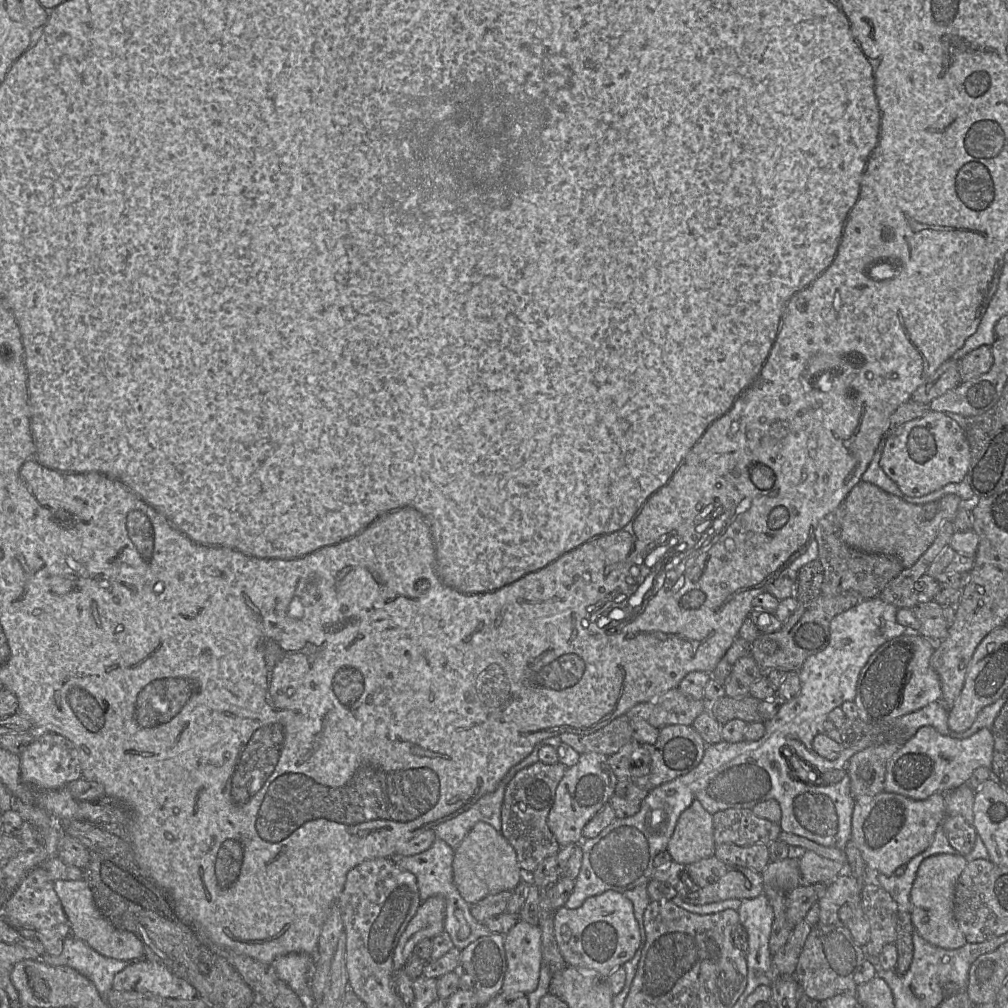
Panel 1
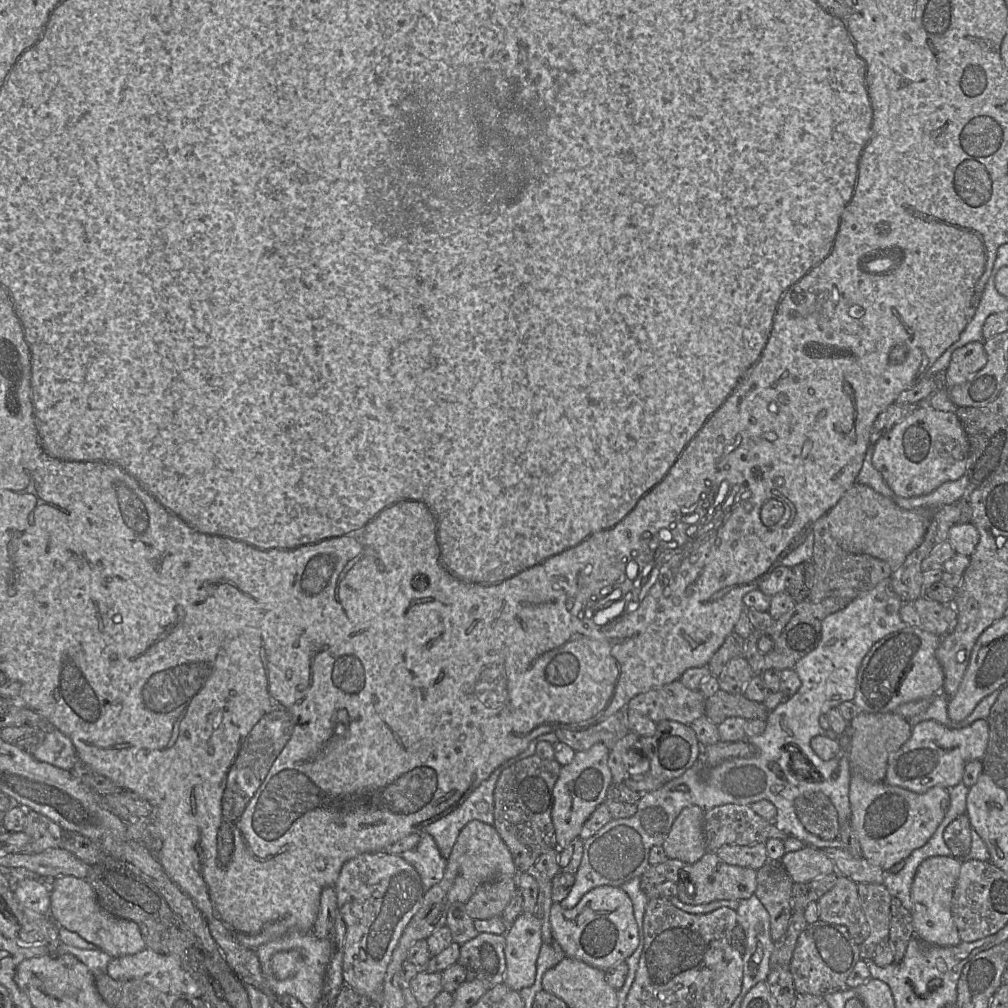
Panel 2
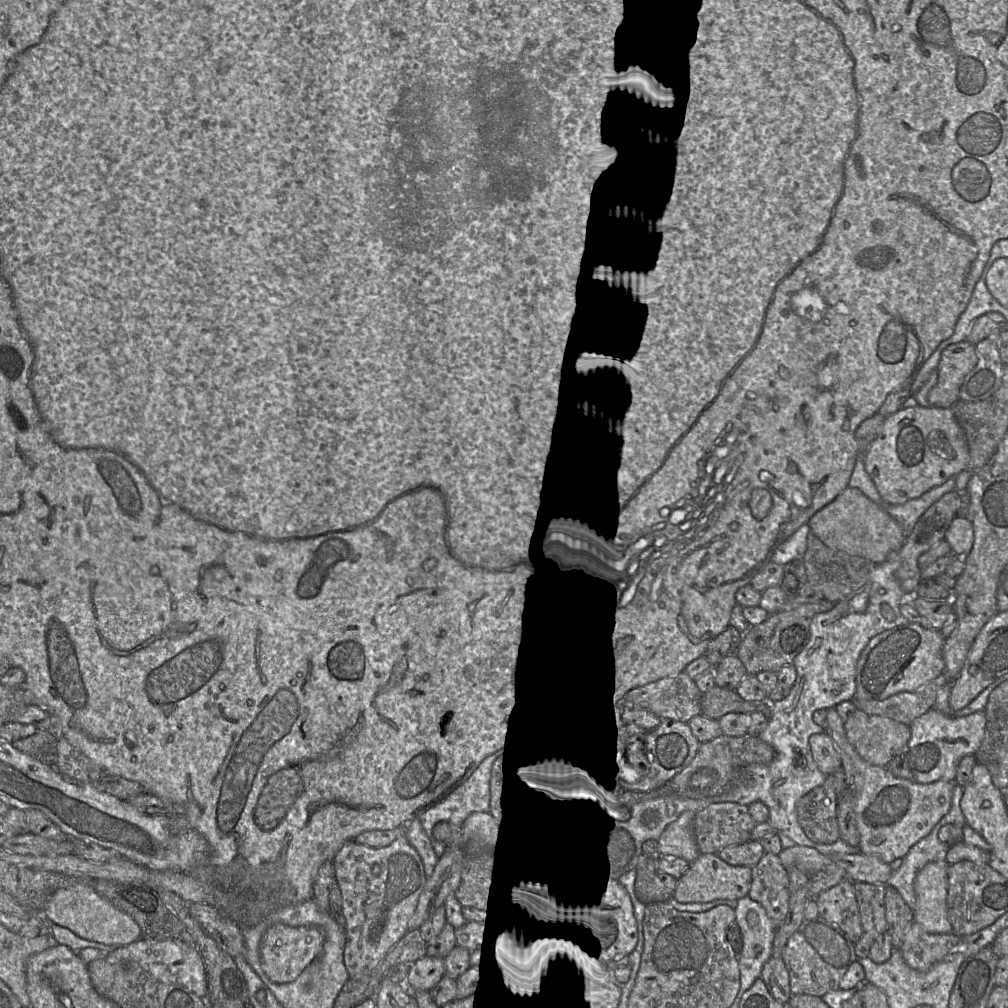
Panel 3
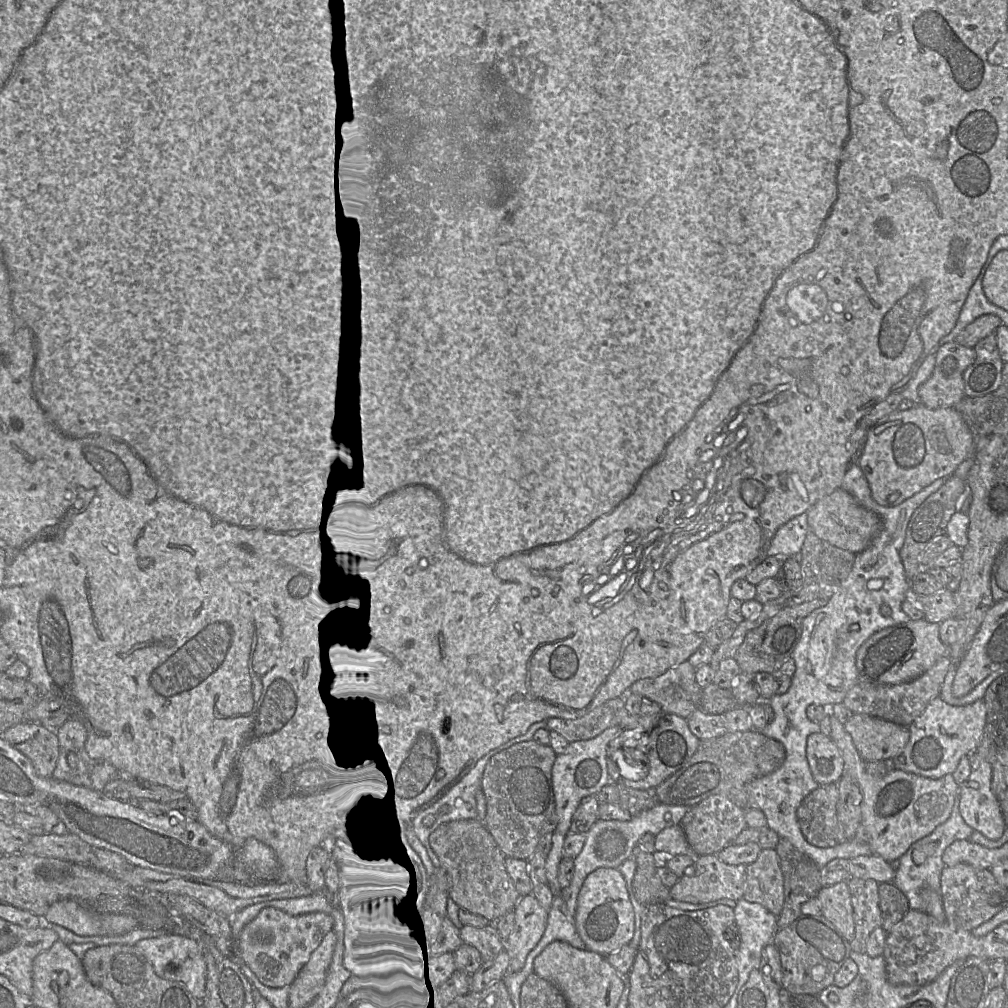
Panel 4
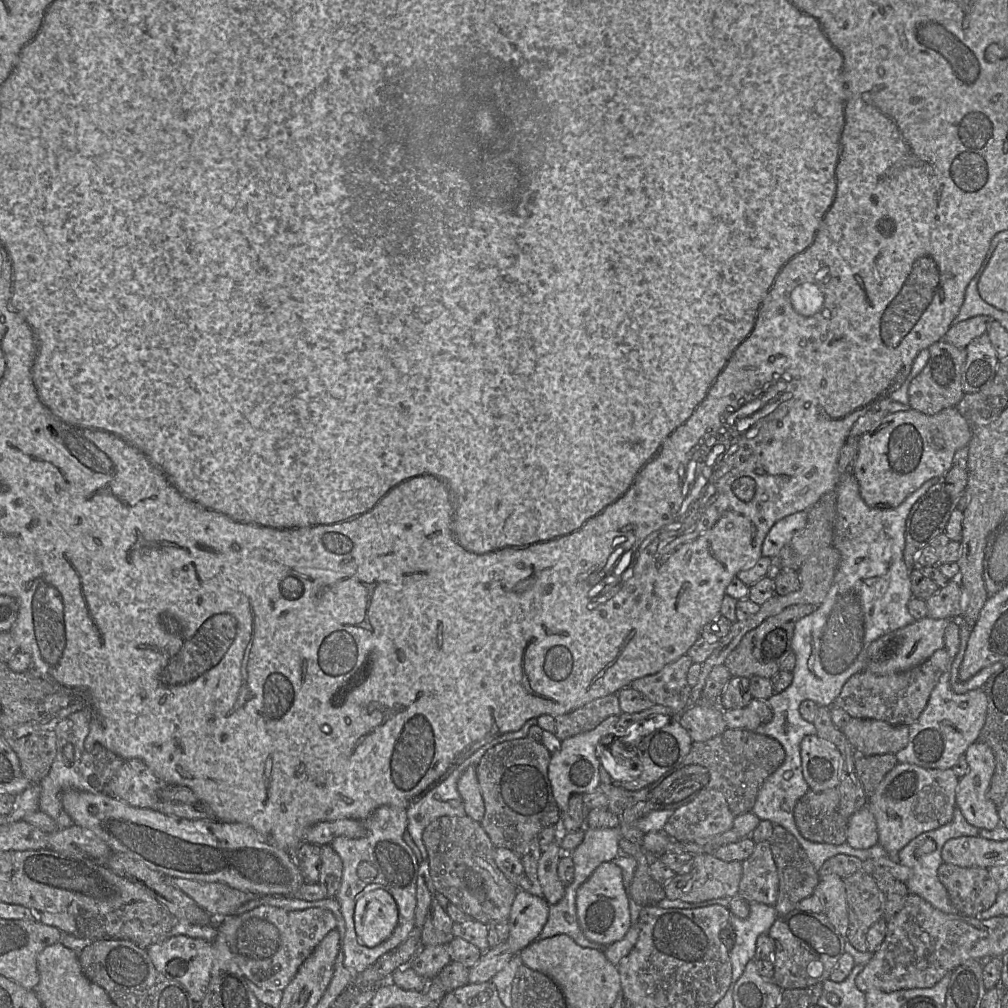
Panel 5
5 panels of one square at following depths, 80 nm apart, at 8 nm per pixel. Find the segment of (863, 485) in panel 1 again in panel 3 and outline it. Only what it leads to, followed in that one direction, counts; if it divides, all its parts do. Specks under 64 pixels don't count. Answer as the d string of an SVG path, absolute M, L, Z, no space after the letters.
M853 487L844 489L832 502L816 512L809 519L808 526L830 548L863 557L875 564L884 562L891 552L900 551L907 537L893 517Z

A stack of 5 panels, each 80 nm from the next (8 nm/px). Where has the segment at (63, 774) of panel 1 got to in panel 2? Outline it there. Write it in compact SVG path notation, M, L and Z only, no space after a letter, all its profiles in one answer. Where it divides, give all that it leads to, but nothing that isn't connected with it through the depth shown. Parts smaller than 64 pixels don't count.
M46 728L42 743L29 751L38 761L71 771L78 755L72 741L55 728Z

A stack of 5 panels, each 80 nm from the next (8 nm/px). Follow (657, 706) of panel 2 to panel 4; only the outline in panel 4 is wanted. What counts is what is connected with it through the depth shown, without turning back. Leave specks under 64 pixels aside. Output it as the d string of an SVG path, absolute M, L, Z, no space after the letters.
M687 660L658 677L634 682L629 692L657 703L664 714L687 719L700 708L702 689L696 683L695 671Z

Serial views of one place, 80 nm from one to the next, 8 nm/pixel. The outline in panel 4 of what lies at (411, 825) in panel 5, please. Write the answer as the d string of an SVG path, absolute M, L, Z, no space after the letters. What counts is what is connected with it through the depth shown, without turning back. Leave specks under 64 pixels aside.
M545 721L533 723L527 730L527 732L521 736L518 736L514 739L511 739L507 743L503 744L497 749L490 751L488 754L480 758L474 767L463 777L458 779L452 785L450 785L445 791L438 795L431 802L421 806L416 811L414 811L408 818L409 823L411 823L414 832L417 834L418 839L423 847L423 850L428 858L429 864L433 865L433 852L430 849L430 846L427 843L427 837L432 832L432 830L438 825L463 819L477 819L477 809L476 809L476 799L475 794L479 788L481 788L482 775L485 768L485 765L489 759L498 751L508 748L511 745L533 739L534 733L539 728L545 728Z

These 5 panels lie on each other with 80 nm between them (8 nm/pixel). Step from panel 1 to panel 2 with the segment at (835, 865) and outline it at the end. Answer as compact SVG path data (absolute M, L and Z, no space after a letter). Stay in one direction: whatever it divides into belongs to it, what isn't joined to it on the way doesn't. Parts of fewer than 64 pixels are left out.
M805 846L798 851L785 853L781 863L794 883L809 882L836 872L835 865L823 850L813 846Z

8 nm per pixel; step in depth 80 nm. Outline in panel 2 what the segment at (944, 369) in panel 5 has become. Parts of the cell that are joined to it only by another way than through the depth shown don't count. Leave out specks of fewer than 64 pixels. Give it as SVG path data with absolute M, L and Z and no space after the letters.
M970 342L957 348L942 374L943 386L947 389L963 383L987 363L983 342Z

